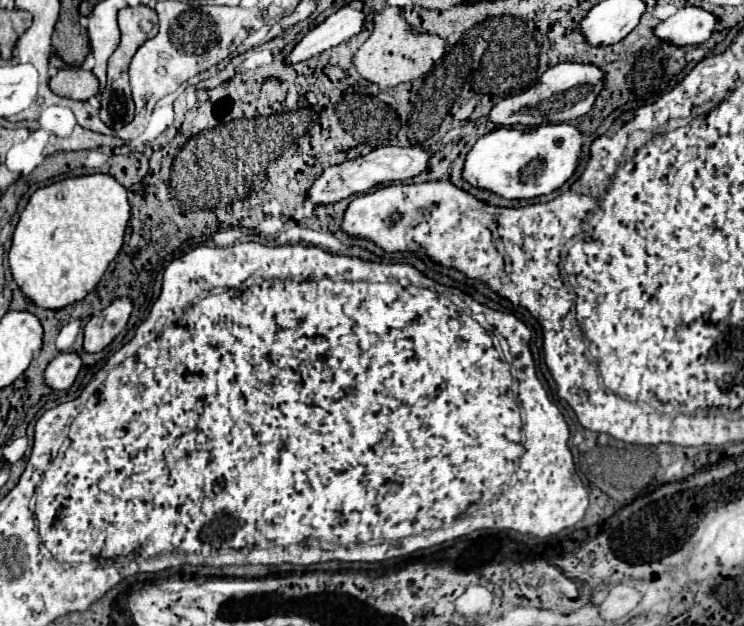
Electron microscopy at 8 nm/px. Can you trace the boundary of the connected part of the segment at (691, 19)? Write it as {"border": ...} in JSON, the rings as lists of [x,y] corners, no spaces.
{"border":[[[684,6],[676,14],[660,22],[654,28],[654,36],[662,42],[670,42],[672,46],[694,46],[710,38],[714,24],[714,14],[698,6]]]}

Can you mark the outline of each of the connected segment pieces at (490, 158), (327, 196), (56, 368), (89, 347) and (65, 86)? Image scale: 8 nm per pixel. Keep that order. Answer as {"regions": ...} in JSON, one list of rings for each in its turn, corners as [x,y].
{"regions":[[[[564,122],[562,124],[538,126],[538,128],[532,128],[532,130],[526,130],[526,132],[516,130],[516,128],[498,128],[498,130],[488,132],[486,136],[482,136],[472,146],[472,150],[466,154],[462,178],[472,188],[494,192],[494,194],[498,194],[500,198],[506,198],[506,200],[530,200],[530,198],[544,196],[544,194],[558,190],[574,174],[580,150],[582,150],[582,134],[578,132],[578,128],[564,124]]],[[[382,146],[372,150],[366,156],[354,158],[354,160],[346,160],[344,164],[338,166],[330,166],[326,168],[316,182],[310,186],[310,190],[306,192],[306,204],[334,204],[340,202],[352,194],[364,194],[370,188],[378,186],[378,184],[386,184],[386,182],[402,182],[402,180],[410,180],[414,176],[418,176],[426,166],[428,166],[428,158],[430,152],[422,150],[422,148],[398,148],[398,146]]],[[[58,354],[46,368],[44,384],[52,390],[68,390],[74,384],[80,368],[82,362],[78,354]]],[[[118,298],[98,316],[92,316],[84,326],[84,352],[102,352],[126,328],[130,312],[132,302]]],[[[62,68],[50,78],[50,88],[58,96],[84,102],[98,94],[98,78],[82,68]]]]}

